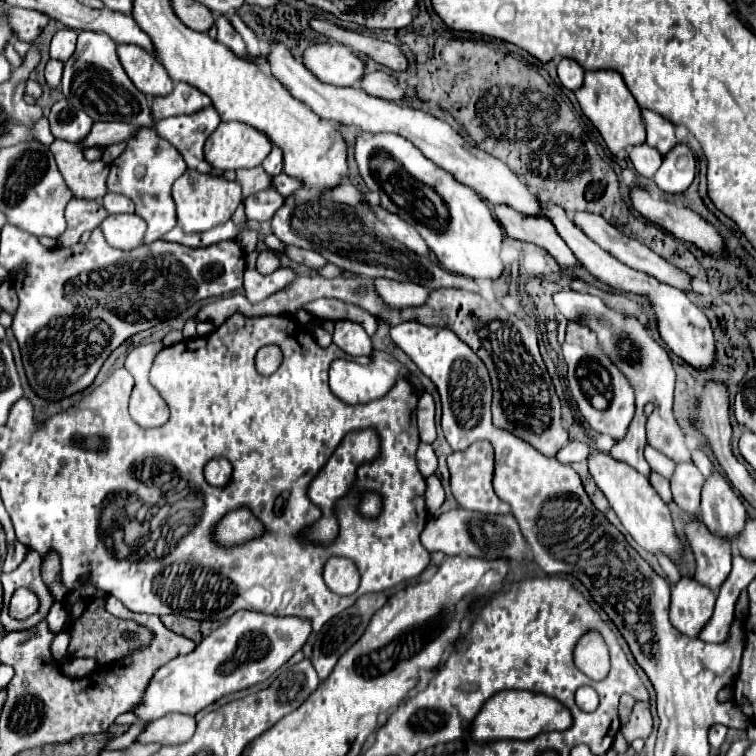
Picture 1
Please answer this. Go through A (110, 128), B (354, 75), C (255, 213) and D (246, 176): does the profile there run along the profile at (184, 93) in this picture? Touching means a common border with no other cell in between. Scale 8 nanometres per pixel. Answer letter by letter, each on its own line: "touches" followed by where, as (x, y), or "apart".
A: apart
B: apart
C: apart
D: apart

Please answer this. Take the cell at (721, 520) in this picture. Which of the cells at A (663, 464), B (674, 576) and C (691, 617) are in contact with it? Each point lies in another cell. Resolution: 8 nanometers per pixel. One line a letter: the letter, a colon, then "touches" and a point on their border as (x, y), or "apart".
A: apart
B: apart
C: apart

